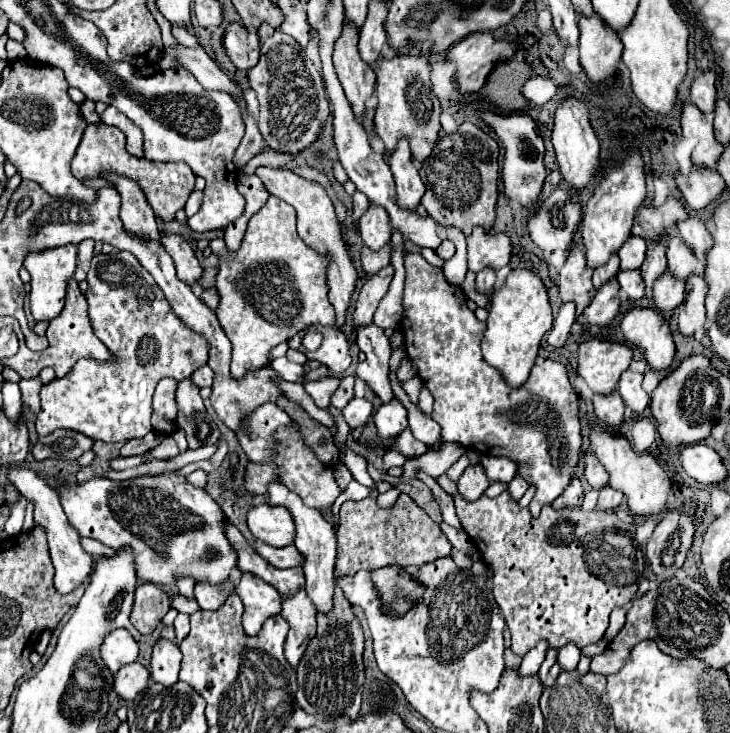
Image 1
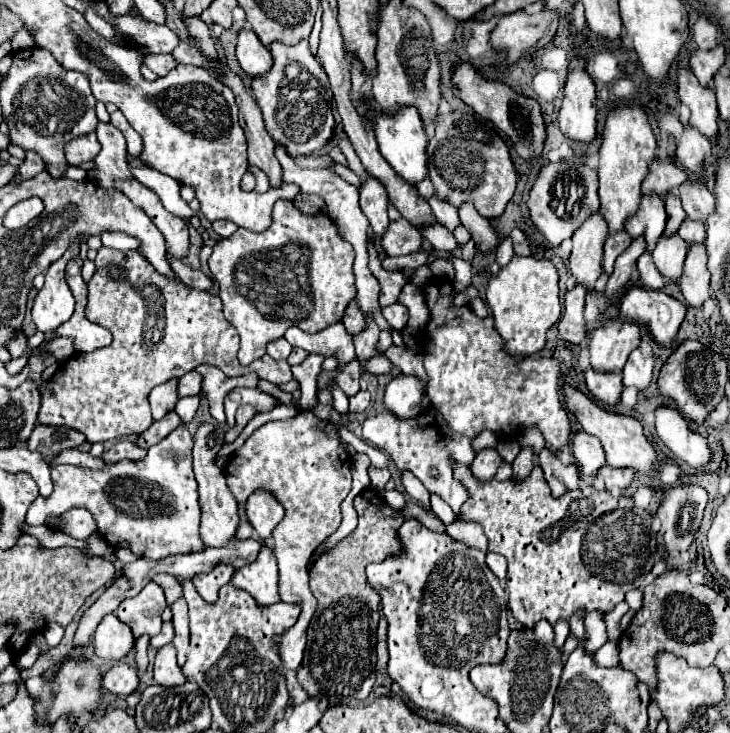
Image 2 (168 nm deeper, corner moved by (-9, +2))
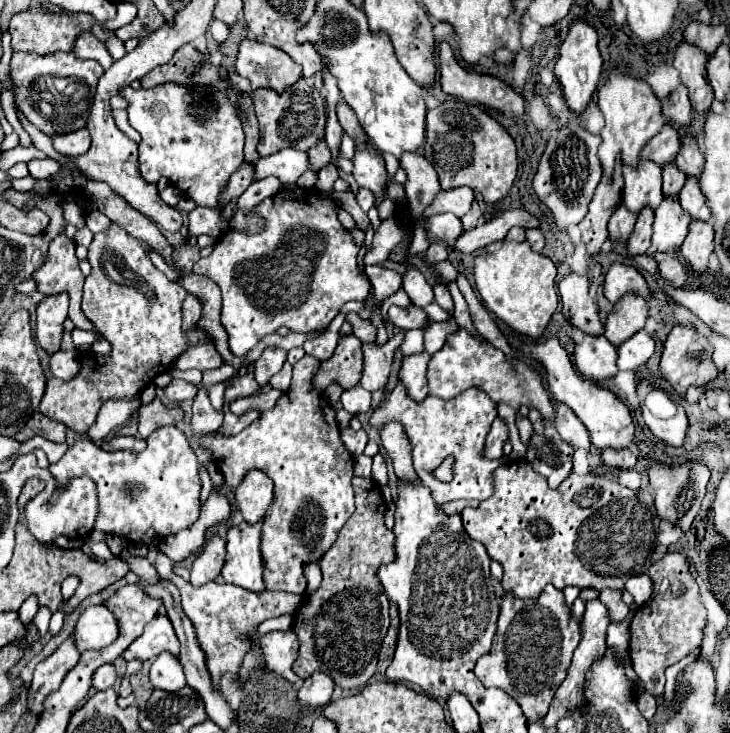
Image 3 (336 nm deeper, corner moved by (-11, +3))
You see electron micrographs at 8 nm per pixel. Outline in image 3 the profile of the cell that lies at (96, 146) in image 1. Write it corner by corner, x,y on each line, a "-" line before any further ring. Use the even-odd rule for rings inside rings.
78,129
76,133
68,133
68,135
60,135
52,139
54,149
60,155
68,155
68,157
78,157
84,155
90,149
90,133
88,129

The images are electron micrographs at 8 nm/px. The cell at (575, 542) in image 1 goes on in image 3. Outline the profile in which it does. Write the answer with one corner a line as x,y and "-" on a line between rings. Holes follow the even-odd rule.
516,461
516,463
510,463
510,465
502,465
494,471
494,493
482,501
478,505
478,509
466,509
462,511
462,523
464,523
464,529
466,533
474,539
474,541
480,541
484,543
488,555
496,561
502,563
504,567
504,579
502,579
502,587
516,599
536,599
540,597
542,589
552,583
554,587
558,589
564,589
566,585
576,585
580,589
616,589
616,591
624,591
624,583
628,581
628,577
632,575
642,575
650,569
650,565
654,563
652,561
652,553
656,549
656,537
658,537
658,525
660,525
660,519
658,519
658,513
656,513
656,507
654,507
654,497
648,493
648,499
642,499
642,491
632,491
632,489
626,489
622,487
618,481
612,481
616,479
614,475
576,475
572,473
566,481
562,481
562,485
558,489
550,489
548,483
546,483
546,477
536,473
532,469
532,465
528,465
526,461

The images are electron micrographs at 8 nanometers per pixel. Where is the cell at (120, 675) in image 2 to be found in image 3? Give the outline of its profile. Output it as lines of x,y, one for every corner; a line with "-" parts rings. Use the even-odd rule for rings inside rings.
102,665
102,667
96,671
96,675
94,675
94,679
92,679
92,685
94,685
94,689
104,691
104,689
114,687
116,681
118,681
118,671
116,671
116,667
114,667
114,665

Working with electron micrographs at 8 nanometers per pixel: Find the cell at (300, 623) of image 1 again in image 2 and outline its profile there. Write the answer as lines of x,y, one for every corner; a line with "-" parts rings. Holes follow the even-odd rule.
300,410
294,418
288,420
278,420
278,422
268,422
264,426
260,426
258,430
254,430
254,434
244,442
242,448
238,448
228,464
224,466
224,474
226,474
226,484
230,488
230,492
236,496
238,502
244,502
256,488
268,488
284,506
286,516
282,518
282,522
274,528
274,554
278,558
278,570
280,570
280,580
278,580
278,592
280,598
284,602
294,602
302,606
302,614
300,620
286,630
286,634
282,634
280,638
274,638
276,644
280,644
278,648
278,656
282,658
282,664
286,670
298,670
300,662
302,662
302,654
304,654
304,646
306,646
306,628
308,622
316,610
316,602
314,596
310,592
308,586
308,558
312,556
312,552
340,526
340,504
342,500
348,496
350,492
350,484
352,484
352,460
348,456
348,452
342,448
340,444
340,436
338,430
332,422
328,420
320,420
314,410

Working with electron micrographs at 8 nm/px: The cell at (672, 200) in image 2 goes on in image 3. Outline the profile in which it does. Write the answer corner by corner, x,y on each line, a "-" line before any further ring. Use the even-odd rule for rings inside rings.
668,165
668,169
662,169
662,171
664,171
664,195
678,199
686,183
686,177
674,165

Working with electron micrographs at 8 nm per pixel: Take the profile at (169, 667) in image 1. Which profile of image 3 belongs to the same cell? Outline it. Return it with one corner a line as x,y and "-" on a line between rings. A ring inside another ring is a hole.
160,653
152,667
150,667
150,681
154,685
154,689
164,689
164,691
180,691
186,685
184,673
180,669
180,661
178,657
174,657
172,653

